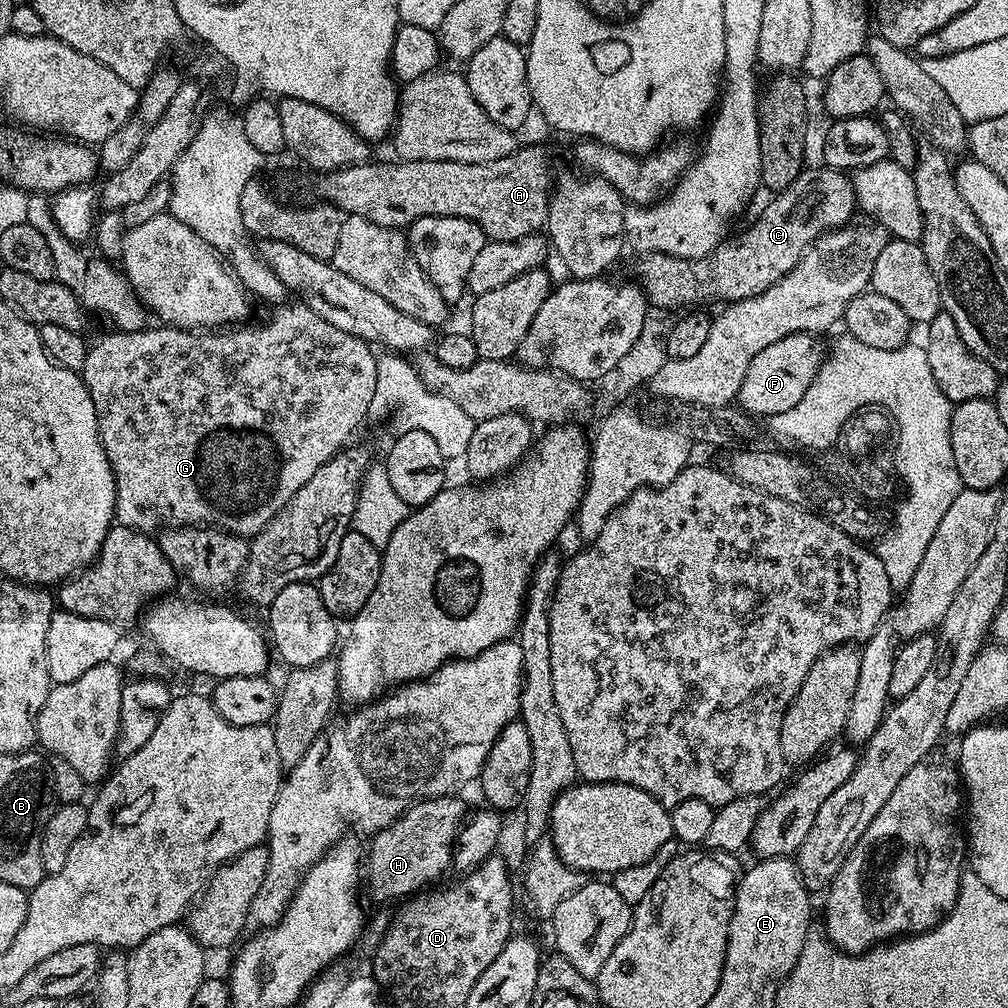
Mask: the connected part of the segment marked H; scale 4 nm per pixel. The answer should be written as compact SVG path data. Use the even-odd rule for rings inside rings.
M459 795L431 796L428 800L417 800L411 804L397 820L379 829L371 837L372 845L366 848L366 888L376 900L396 900L406 898L423 889L427 880L440 875L453 861L454 841L466 820L464 804Z

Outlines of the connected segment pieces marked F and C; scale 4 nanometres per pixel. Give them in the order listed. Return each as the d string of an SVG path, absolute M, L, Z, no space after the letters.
M795 332L786 338L778 338L778 342L770 342L766 350L756 354L750 362L750 370L746 370L746 378L742 378L738 397L739 407L753 418L760 418L760 416L771 418L778 414L786 414L786 410L794 410L794 406L802 402L802 394L806 394L810 382L814 382L822 363L822 351L820 352L820 344L816 340L819 339L815 335Z
M805 167L786 190L771 197L772 201L761 210L760 217L745 232L738 233L736 237L733 235L731 238L725 238L709 256L703 256L700 260L687 260L661 252L647 253L643 257L644 261L637 266L636 272L640 275L638 283L644 289L649 305L656 307L657 304L660 308L684 310L689 306L703 305L700 304L703 300L745 300L762 294L762 290L770 290L770 286L790 274L790 270L794 270L797 262L803 259L805 250L811 248L818 237L831 229L844 227L853 219L852 211L857 211L858 208L851 179L839 168L819 167Z

